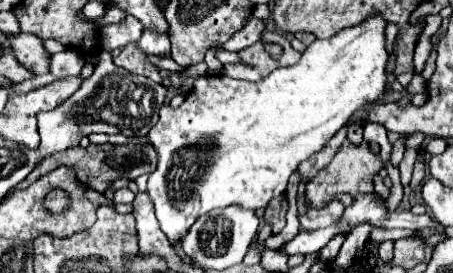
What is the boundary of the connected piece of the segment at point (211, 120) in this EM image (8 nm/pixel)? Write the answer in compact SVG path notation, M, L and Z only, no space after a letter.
M380 16L364 24L340 30L328 40L312 42L300 62L278 68L260 82L234 80L228 76L200 76L178 108L164 104L160 120L150 130L150 140L158 152L158 168L148 178L148 194L156 206L156 218L170 244L176 246L188 234L200 214L214 208L240 204L242 208L266 208L270 198L284 194L290 174L304 158L322 150L322 146L340 130L352 114L364 104L376 102L386 92L386 22Z

